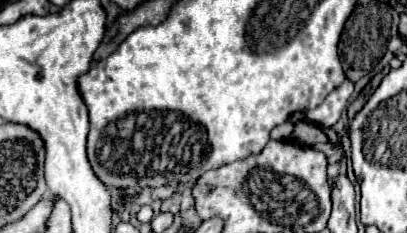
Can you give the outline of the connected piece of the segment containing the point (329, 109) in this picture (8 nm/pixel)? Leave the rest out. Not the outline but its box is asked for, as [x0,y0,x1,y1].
[306,80,354,126]

